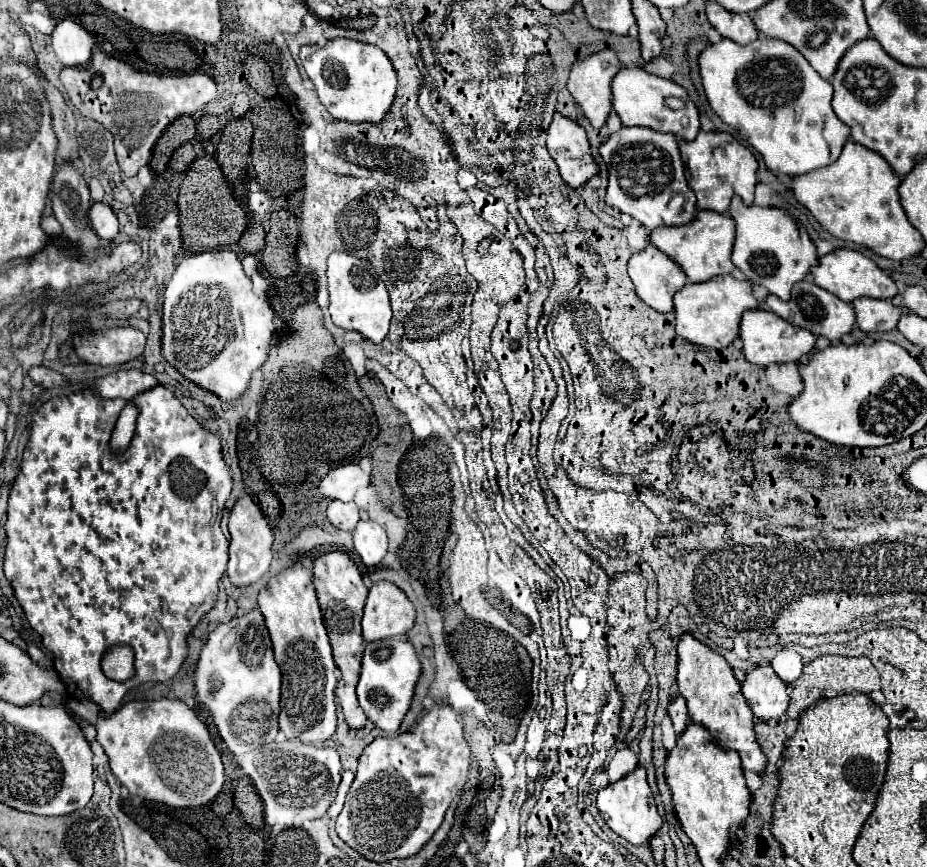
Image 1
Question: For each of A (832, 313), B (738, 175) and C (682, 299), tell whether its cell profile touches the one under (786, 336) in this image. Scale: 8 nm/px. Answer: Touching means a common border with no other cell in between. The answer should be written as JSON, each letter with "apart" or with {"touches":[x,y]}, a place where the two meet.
{"A":{"touches":[793,324]},"B":"apart","C":{"touches":[741,316]}}

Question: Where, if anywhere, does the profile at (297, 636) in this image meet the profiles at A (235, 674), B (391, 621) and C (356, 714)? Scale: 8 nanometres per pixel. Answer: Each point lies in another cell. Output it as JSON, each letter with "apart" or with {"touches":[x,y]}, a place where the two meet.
{"A":{"touches":[275,663]},"B":"apart","C":{"touches":[318,602]}}

